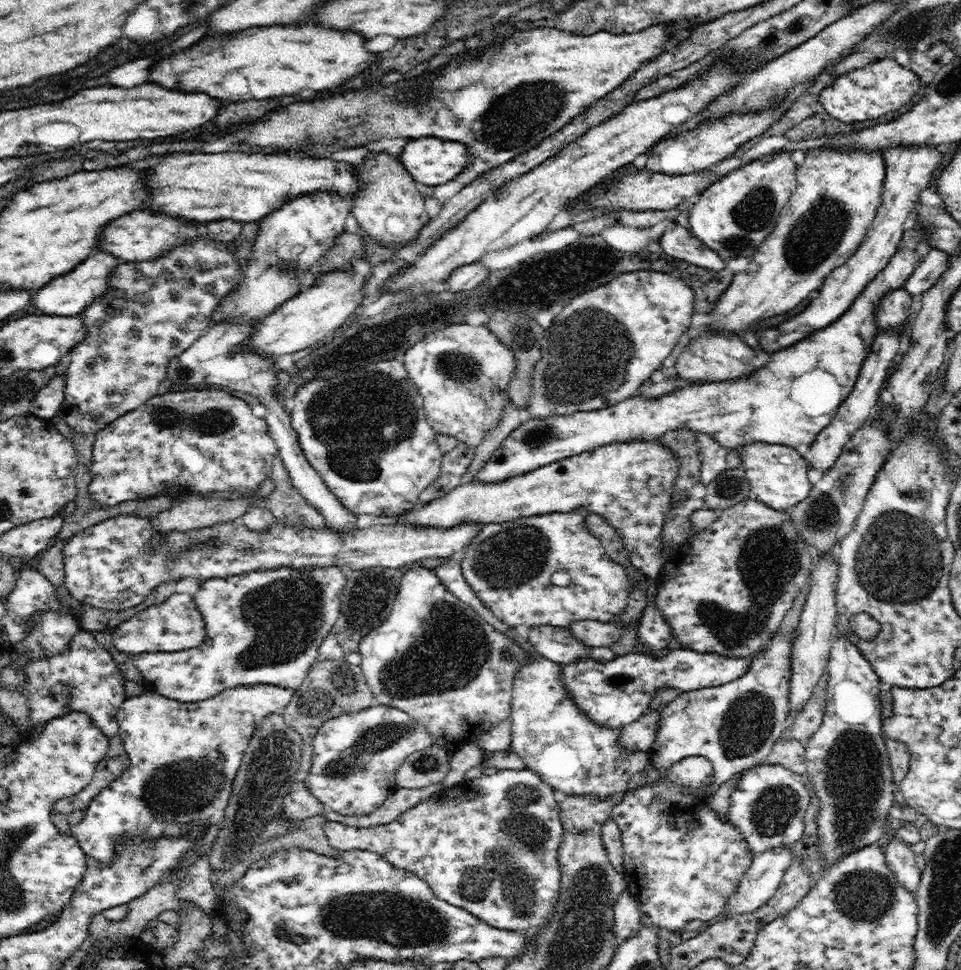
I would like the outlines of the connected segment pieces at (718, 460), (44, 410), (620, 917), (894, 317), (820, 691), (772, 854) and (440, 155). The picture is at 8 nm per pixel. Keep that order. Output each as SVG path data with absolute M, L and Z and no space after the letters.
M698 433L698 446L700 446L700 457L702 457L699 481L708 486L721 472L729 468L726 456L730 450L716 443L716 439L706 433Z
M57 375L50 378L48 384L40 389L30 405L28 414L42 419L50 419L58 415L65 399L65 378Z
M628 890L621 892L616 905L614 905L615 934L620 941L626 941L635 936L635 933L641 928L641 910L634 897Z
M902 287L882 296L881 304L877 308L876 324L884 331L899 331L901 324L914 314L915 299Z
M824 673L820 680L816 683L811 699L806 702L806 706L802 708L802 712L795 716L792 722L791 737L801 742L805 747L808 740L820 728L822 718L826 711L826 695L825 688L829 675Z
M780 846L752 857L748 870L725 908L726 919L755 912L760 906L767 904L780 886L794 855L790 846Z
M430 136L410 140L404 146L400 160L414 180L422 182L419 186L429 189L454 180L468 164L468 156L470 152L466 145Z

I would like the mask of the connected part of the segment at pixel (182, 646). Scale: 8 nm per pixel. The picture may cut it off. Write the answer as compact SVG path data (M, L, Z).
M172 593L160 604L152 605L110 631L112 642L120 652L176 652L200 646L206 636L205 622L193 596Z

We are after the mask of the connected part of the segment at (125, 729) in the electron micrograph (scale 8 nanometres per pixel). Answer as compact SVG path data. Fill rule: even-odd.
M255 684L253 686L226 689L207 700L182 703L181 701L162 696L156 691L146 688L142 694L127 699L122 704L120 710L118 710L118 734L116 735L122 739L125 753L128 755L128 759L130 759L130 764L122 772L122 776L118 776L116 780L113 780L106 788L101 789L93 798L93 801L86 807L82 820L78 824L70 825L70 834L75 836L80 848L86 853L86 856L91 856L94 860L100 860L101 866L106 866L110 860L114 860L114 844L118 840L122 840L122 838L143 838L143 840L148 840L148 838L162 838L162 836L182 836L182 834L188 832L190 824L193 823L218 825L220 820L224 818L224 812L226 810L226 804L230 800L230 792L232 792L234 778L236 778L241 760L246 752L248 742L250 742L254 734L255 728L269 714L282 713L284 708L292 701L294 692L294 689L282 688L273 684Z

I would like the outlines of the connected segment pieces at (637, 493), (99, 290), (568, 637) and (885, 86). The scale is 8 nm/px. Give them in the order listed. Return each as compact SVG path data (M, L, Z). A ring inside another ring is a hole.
M642 439L626 443L613 443L504 479L504 482L484 484L474 479L473 482L454 488L446 496L442 496L442 499L423 505L417 503L410 512L402 513L402 516L397 517L406 524L415 524L415 526L452 528L452 526L470 524L470 522L484 525L504 523L520 518L548 513L572 512L580 507L588 507L588 511L602 516L616 529L616 533L622 535L622 543L624 543L624 549L629 553L632 567L642 571L646 577L656 580L669 557L661 549L661 530L665 516L673 506L672 492L679 468L680 465L678 465L678 459L674 453L664 447L660 440L646 441Z
M96 250L82 264L78 264L74 270L70 270L68 274L50 280L50 284L46 284L38 294L32 296L32 304L46 314L78 317L80 312L84 312L94 300L106 292L108 276L110 276L110 272L114 272L116 266L118 266L118 260L114 256L110 256L110 252L106 254L102 250Z
M529 627L529 641L543 657L561 665L589 657L590 648L578 642L569 627Z
M884 58L876 64L840 76L832 86L820 92L820 102L832 118L838 118L842 122L872 120L904 106L918 90L918 82L920 80L916 74L912 74L912 70L896 64L892 58Z

